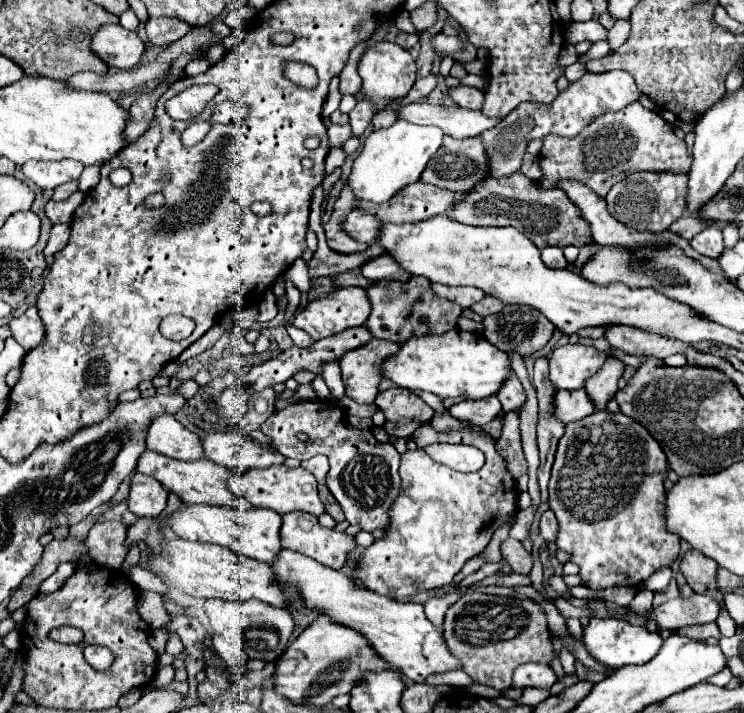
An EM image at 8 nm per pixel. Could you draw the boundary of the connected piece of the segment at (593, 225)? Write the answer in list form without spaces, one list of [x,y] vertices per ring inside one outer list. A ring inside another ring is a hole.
[[[566,179],[566,181],[560,181],[560,183],[558,183],[558,189],[562,189],[562,191],[568,195],[568,199],[572,199],[572,203],[578,207],[580,217],[590,225],[592,237],[594,237],[594,241],[596,241],[598,245],[616,245],[616,247],[624,247],[624,249],[638,249],[638,247],[652,247],[652,245],[668,245],[668,243],[670,243],[670,245],[678,245],[686,255],[690,255],[692,259],[700,261],[706,269],[710,269],[710,271],[714,271],[714,273],[718,273],[718,275],[722,275],[722,277],[726,279],[726,275],[724,275],[724,271],[720,269],[720,265],[718,265],[716,259],[708,259],[708,257],[704,257],[704,255],[692,251],[690,243],[688,243],[686,239],[678,237],[676,233],[672,233],[672,231],[660,231],[660,233],[638,231],[638,229],[634,229],[634,227],[626,227],[624,223],[616,221],[616,219],[608,213],[606,199],[600,199],[590,187],[584,187],[584,183],[574,183],[574,181]]]

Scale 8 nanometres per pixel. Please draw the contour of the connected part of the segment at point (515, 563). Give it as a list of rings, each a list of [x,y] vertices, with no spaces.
[[[508,539],[508,541],[502,545],[502,557],[512,565],[514,573],[528,575],[530,569],[532,569],[532,553],[526,551],[520,541]]]

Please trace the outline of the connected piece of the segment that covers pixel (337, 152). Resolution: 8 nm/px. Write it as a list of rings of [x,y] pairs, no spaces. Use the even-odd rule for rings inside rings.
[[[338,147],[338,149],[332,149],[330,153],[328,153],[328,157],[326,157],[326,175],[330,175],[336,167],[342,167],[344,165],[344,161],[346,161],[346,151],[342,151],[342,147]]]

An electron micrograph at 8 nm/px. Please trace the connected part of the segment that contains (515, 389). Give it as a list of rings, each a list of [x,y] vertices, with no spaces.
[[[512,373],[512,379],[508,379],[508,383],[504,383],[504,387],[498,391],[498,399],[502,401],[504,413],[522,411],[522,407],[526,403],[526,391],[524,391],[522,383],[518,381],[516,373]]]

